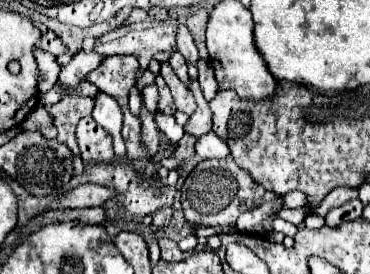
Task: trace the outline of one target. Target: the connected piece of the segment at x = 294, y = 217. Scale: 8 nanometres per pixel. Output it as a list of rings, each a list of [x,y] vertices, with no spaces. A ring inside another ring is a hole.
[[[305,206],[300,209],[282,208],[280,211],[278,211],[277,216],[280,216],[285,221],[298,225],[299,223],[303,222],[305,216],[309,214],[309,212],[309,206]]]

